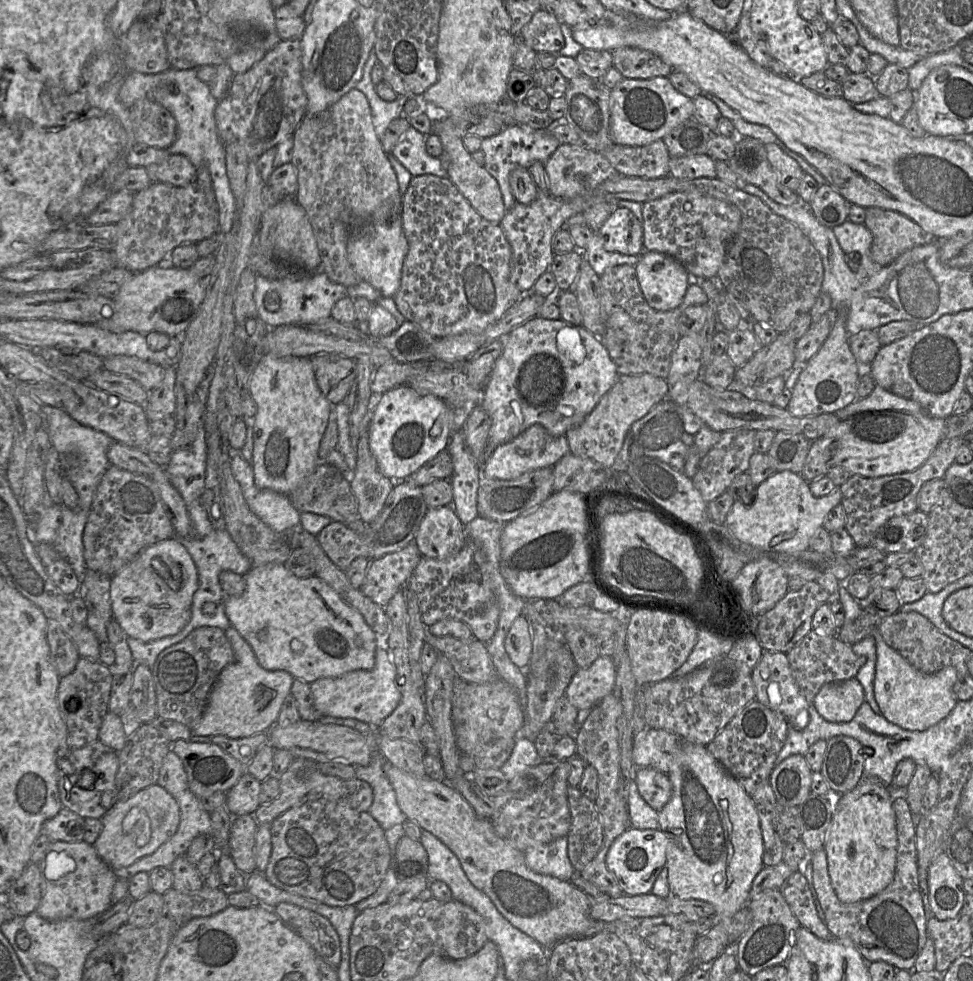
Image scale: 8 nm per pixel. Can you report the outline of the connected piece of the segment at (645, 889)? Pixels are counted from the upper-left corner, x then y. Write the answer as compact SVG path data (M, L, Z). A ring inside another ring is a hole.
M630 828L619 835L610 846L606 865L624 895L651 894L653 883L666 864L666 856L667 837L664 832L659 829Z

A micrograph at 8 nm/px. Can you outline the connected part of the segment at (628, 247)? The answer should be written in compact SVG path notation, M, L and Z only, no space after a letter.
M616 207L598 231L604 249L624 255L641 255L643 227L637 217L627 208Z

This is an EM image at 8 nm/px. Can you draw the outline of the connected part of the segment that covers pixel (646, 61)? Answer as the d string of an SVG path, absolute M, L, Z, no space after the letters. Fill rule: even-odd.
M622 47L612 52L613 67L627 79L668 77L672 69L653 53L633 47Z

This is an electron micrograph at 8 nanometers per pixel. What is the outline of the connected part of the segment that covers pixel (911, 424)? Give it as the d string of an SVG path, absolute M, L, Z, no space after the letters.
M876 384L869 396L857 399L836 411L835 423L823 437L833 438L836 441L832 466L844 468L851 476L880 477L909 472L920 467L942 440L944 430L945 419L930 416L917 402L895 395Z

